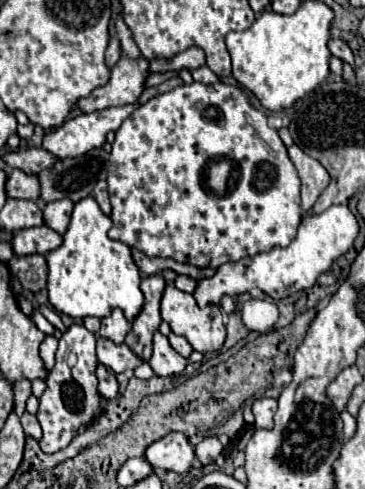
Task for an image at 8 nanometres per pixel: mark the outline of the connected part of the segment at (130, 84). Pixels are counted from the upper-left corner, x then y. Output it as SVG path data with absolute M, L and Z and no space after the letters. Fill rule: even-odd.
M119 17L117 19L117 31L119 31L119 39L121 39L121 47L123 47L123 53L121 53L121 59L119 63L111 69L111 77L109 77L109 83L103 85L103 87L97 87L95 91L91 91L91 95L87 97L81 97L77 101L77 107L81 113L93 113L93 111L101 111L101 109L107 109L107 107L121 107L121 105L131 105L139 99L139 95L143 93L143 81L145 77L149 75L149 71L145 71L147 67L147 61L141 57L133 37L131 37L131 31L127 29L127 25L123 23L123 19Z

